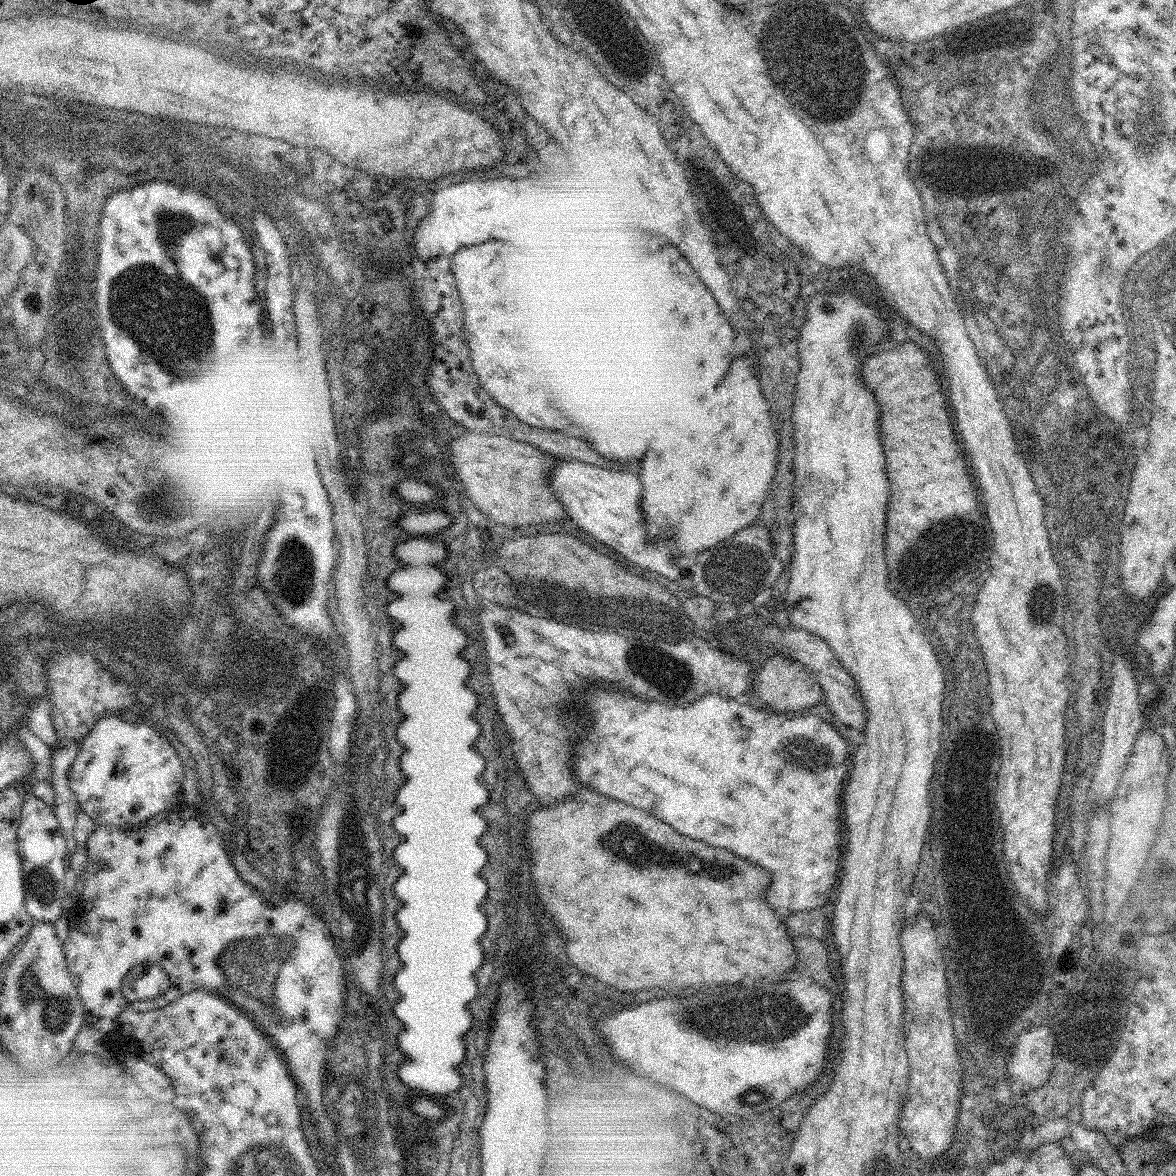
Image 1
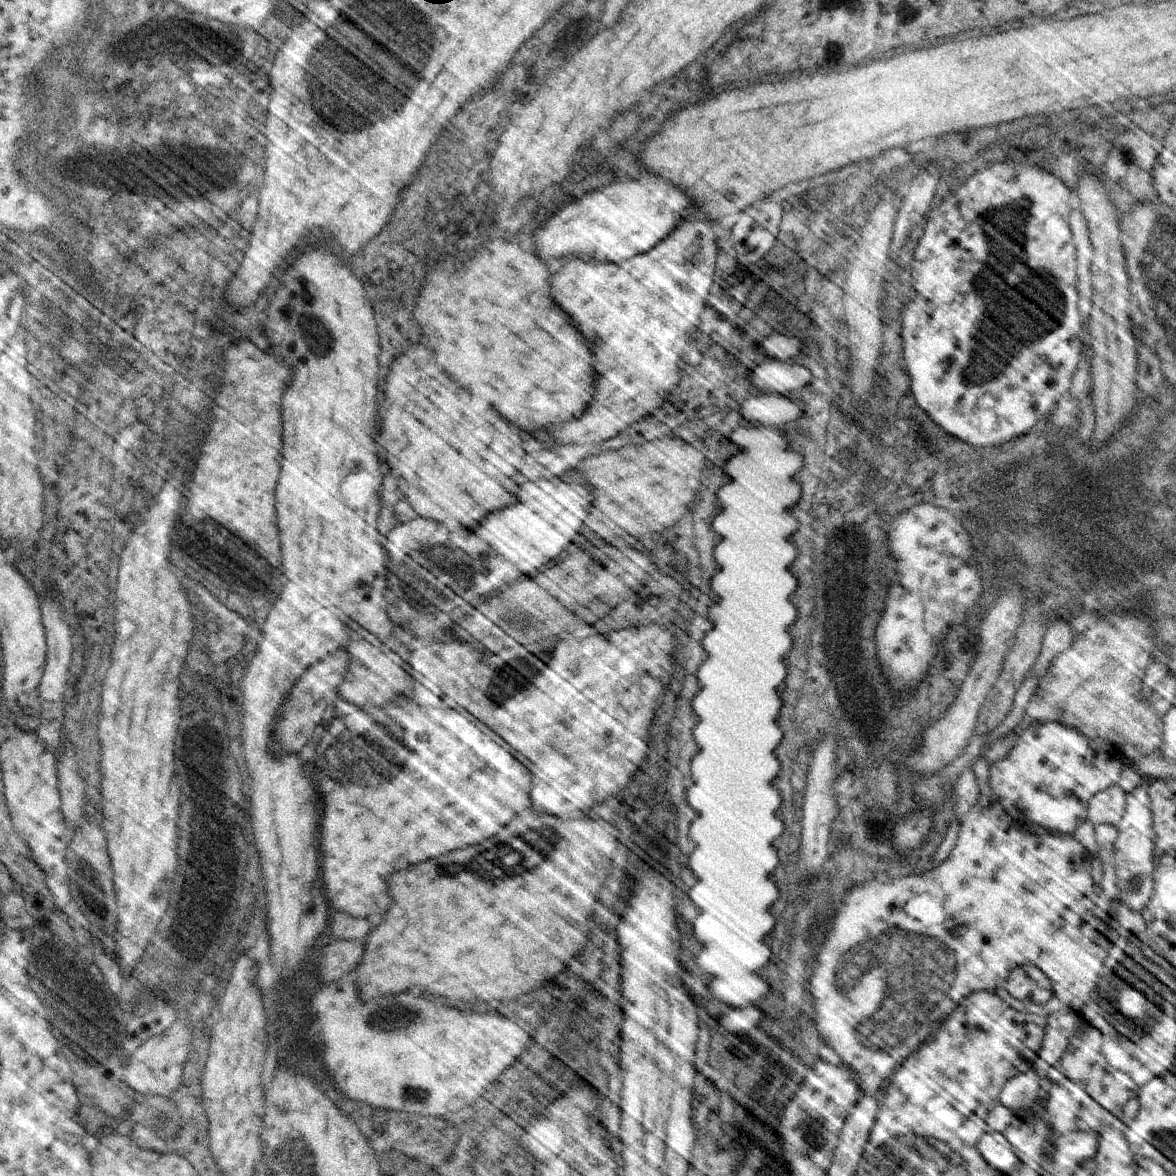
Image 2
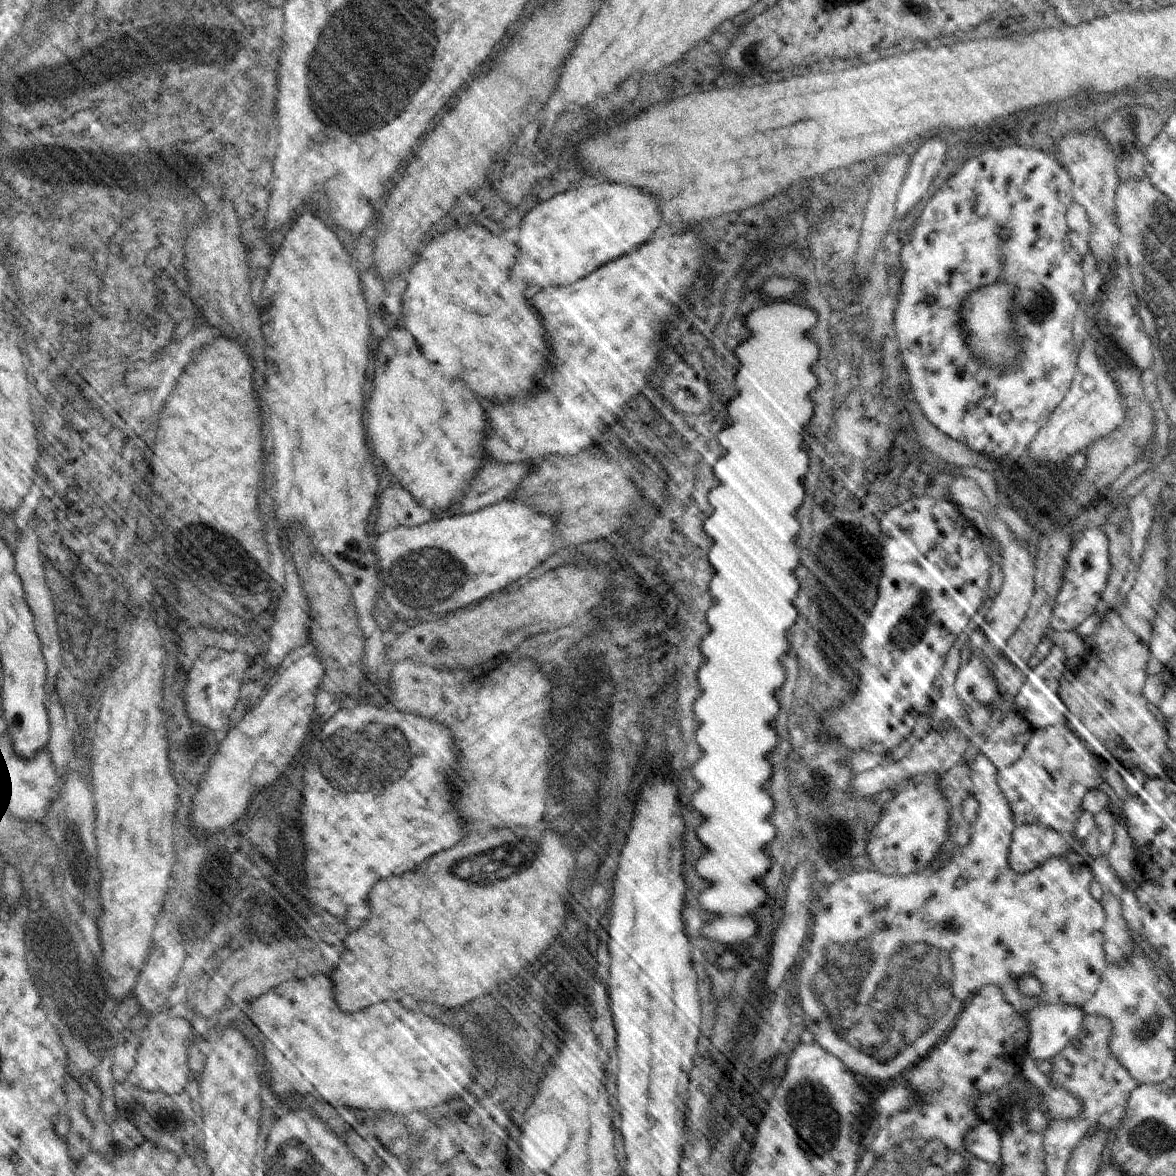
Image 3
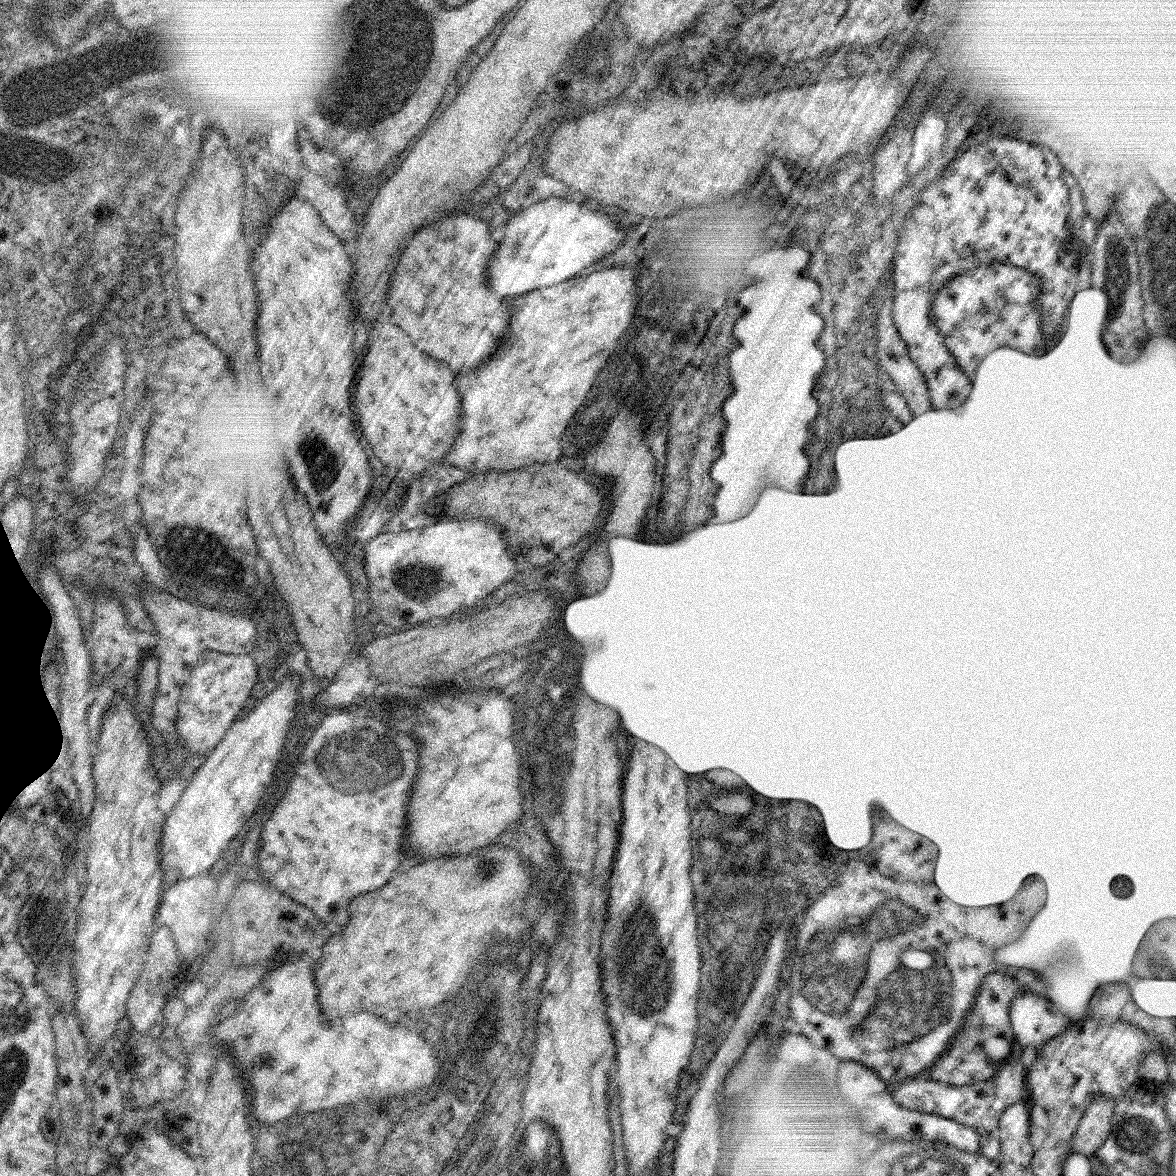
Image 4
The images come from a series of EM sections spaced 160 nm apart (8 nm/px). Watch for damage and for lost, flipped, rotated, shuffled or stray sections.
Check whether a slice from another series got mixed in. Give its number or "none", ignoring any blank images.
none

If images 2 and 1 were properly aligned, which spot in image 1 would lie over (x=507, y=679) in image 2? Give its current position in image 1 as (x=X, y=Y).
(x=668, y=679)

